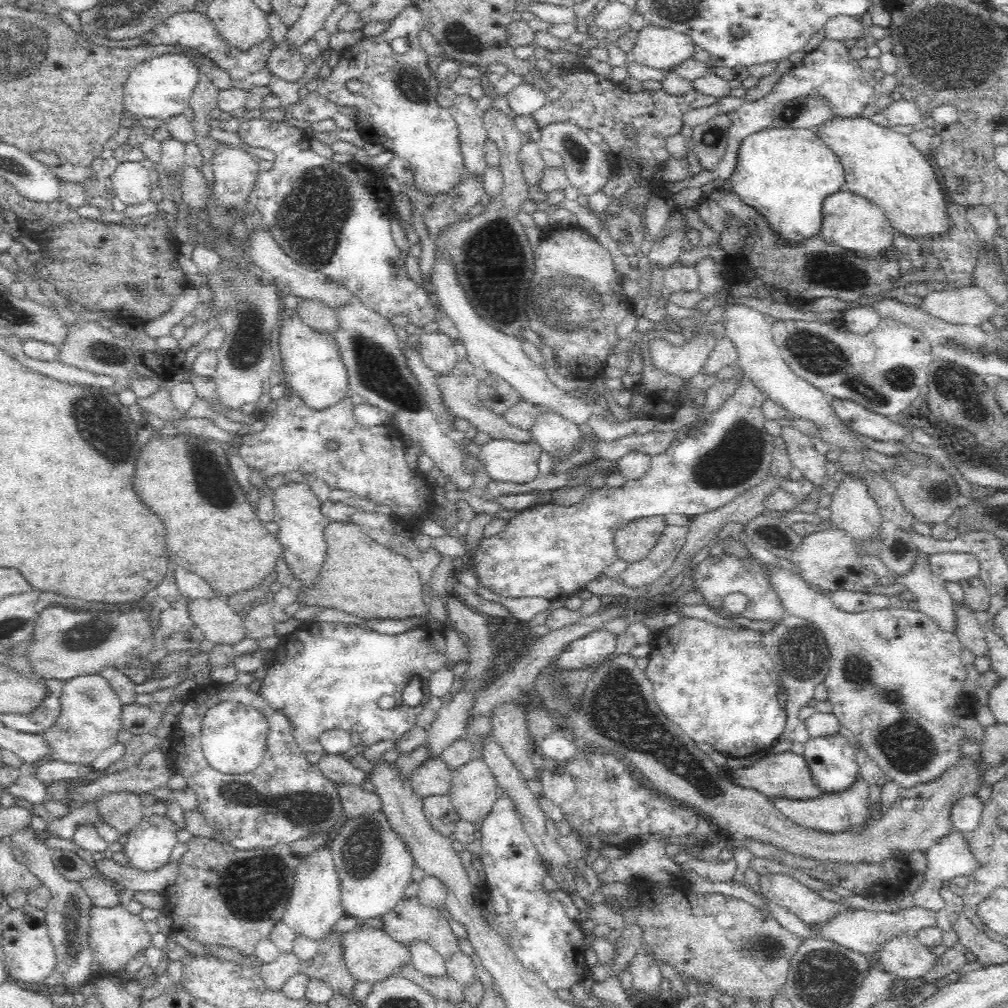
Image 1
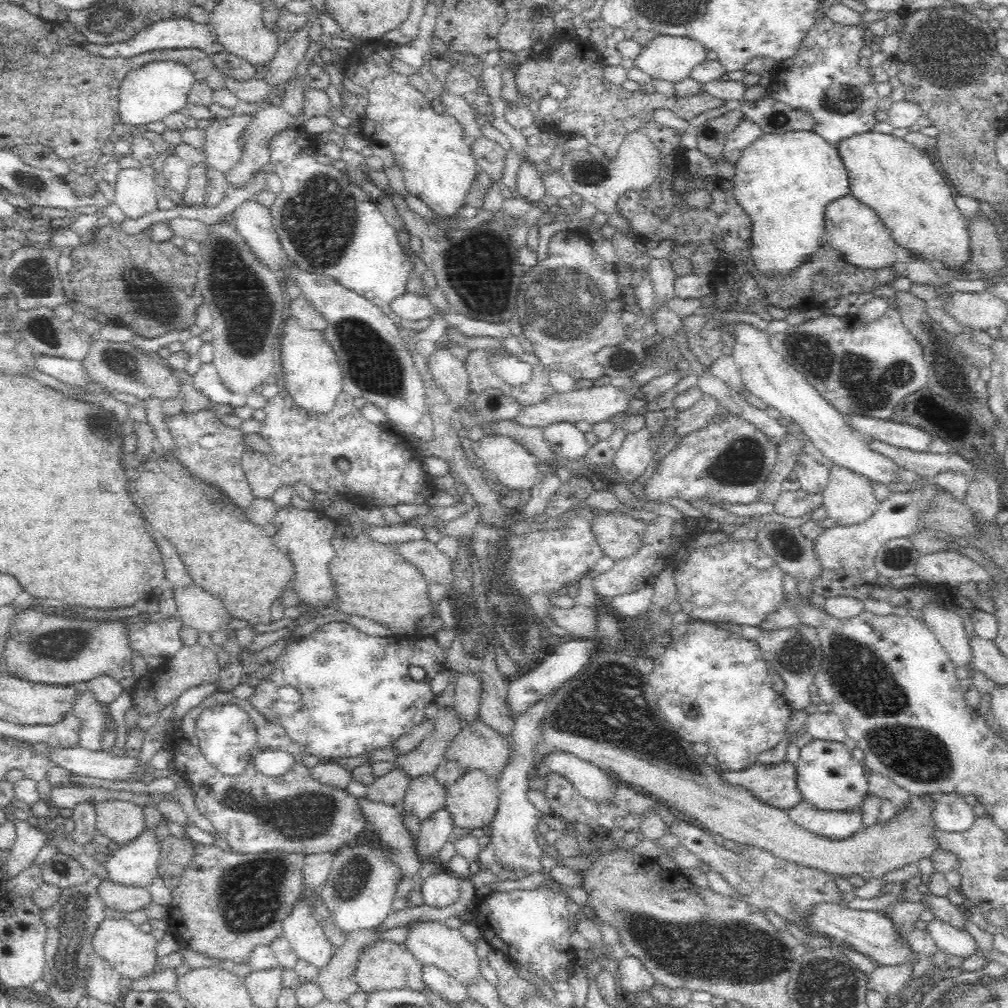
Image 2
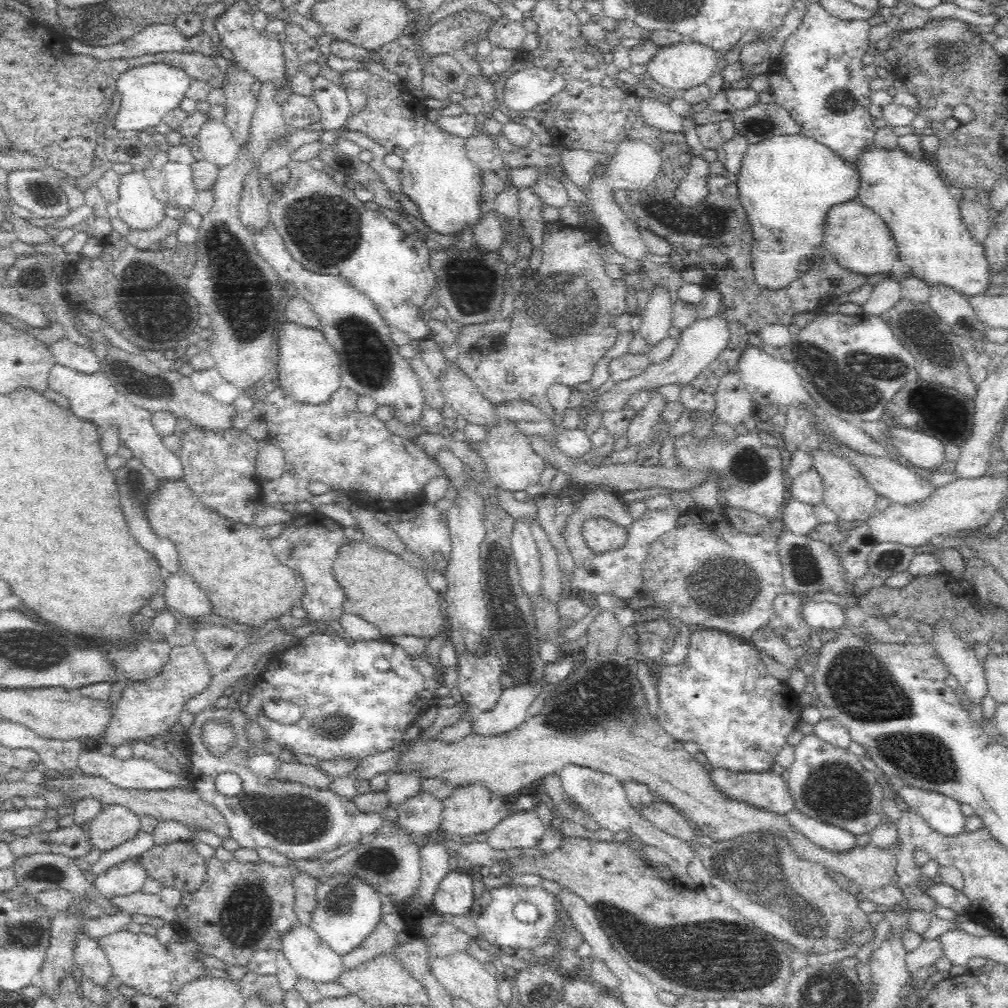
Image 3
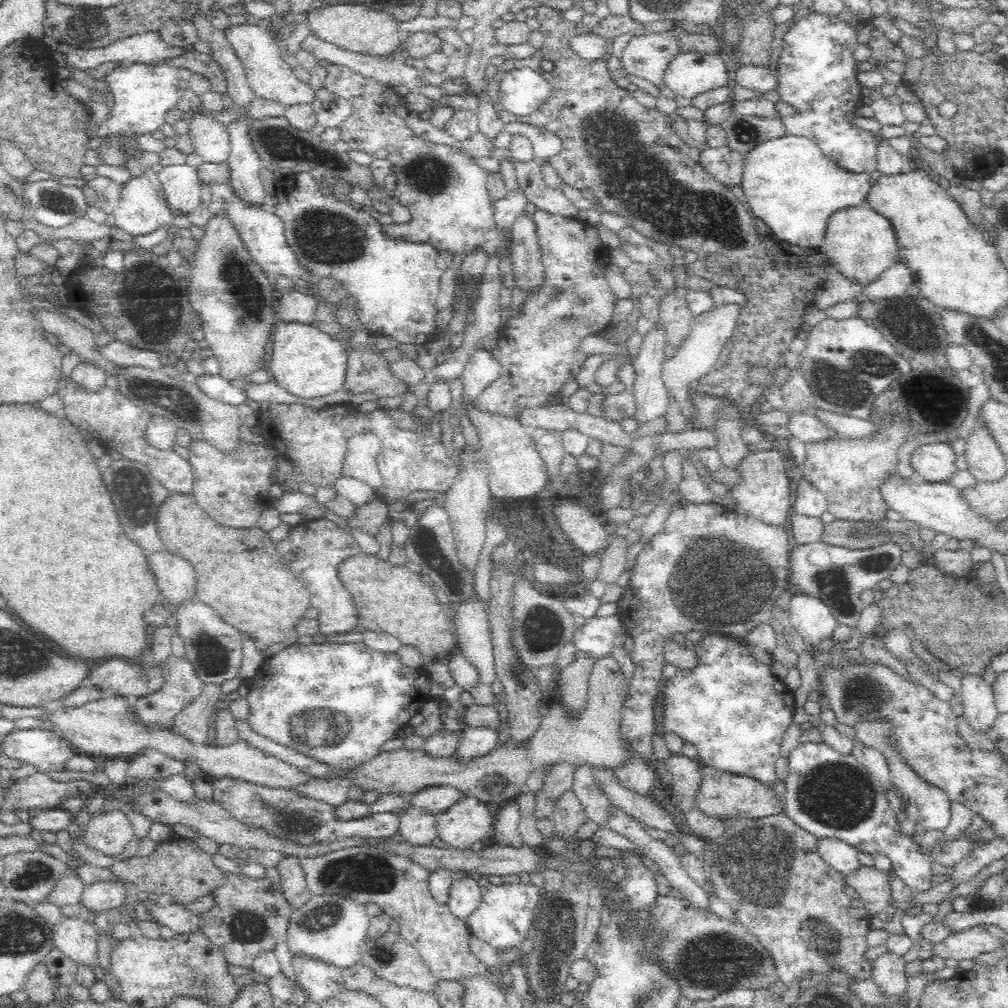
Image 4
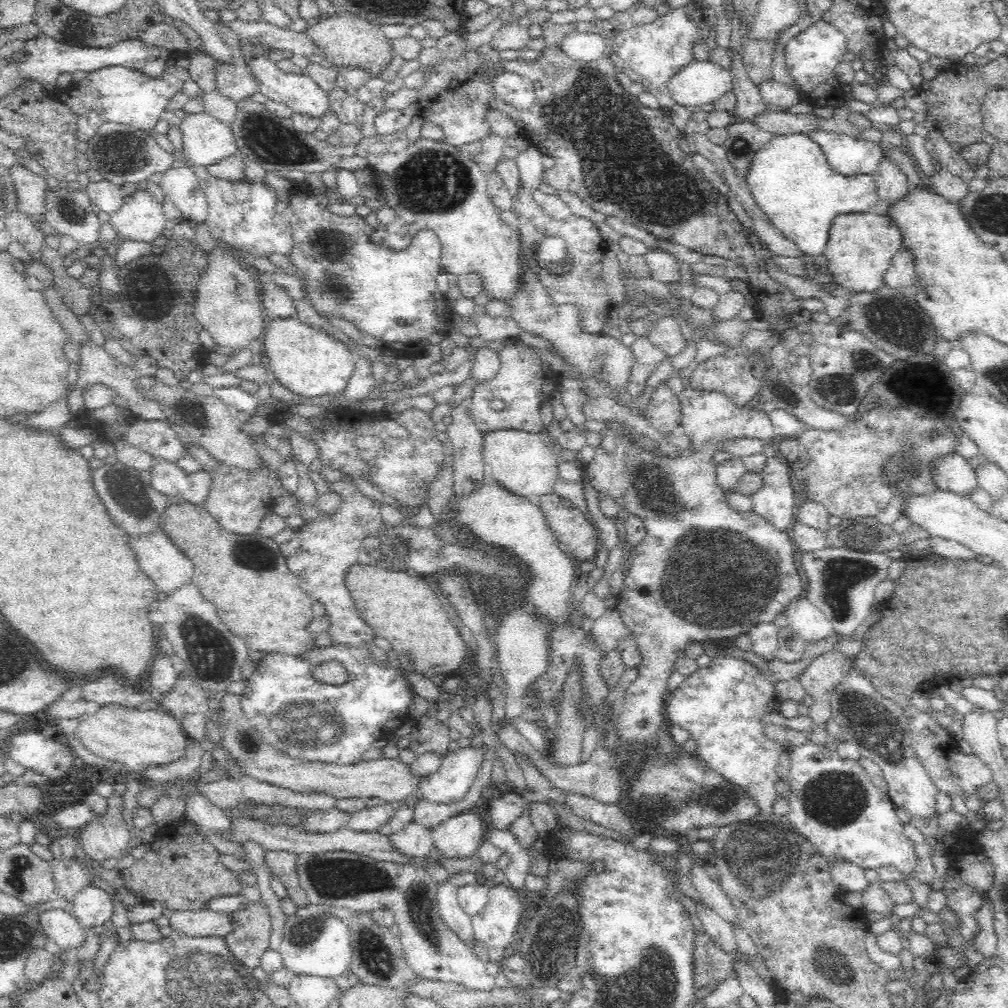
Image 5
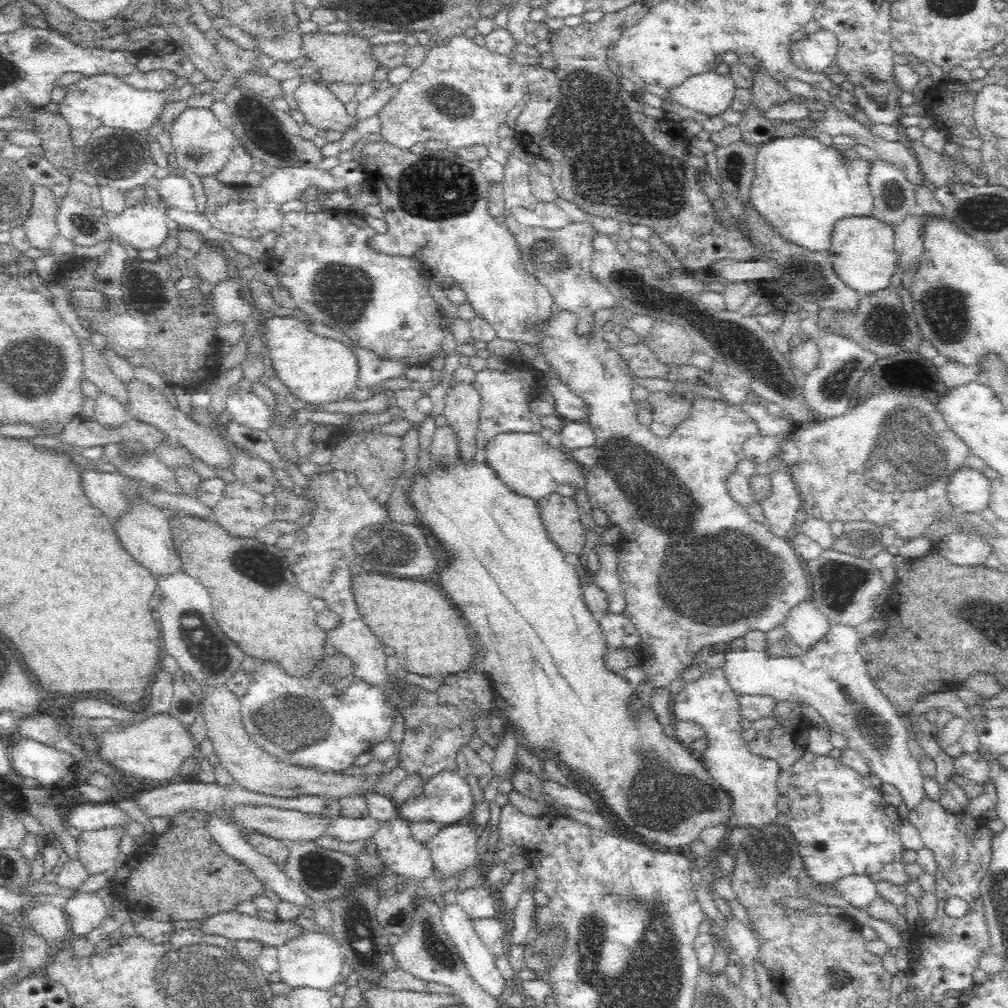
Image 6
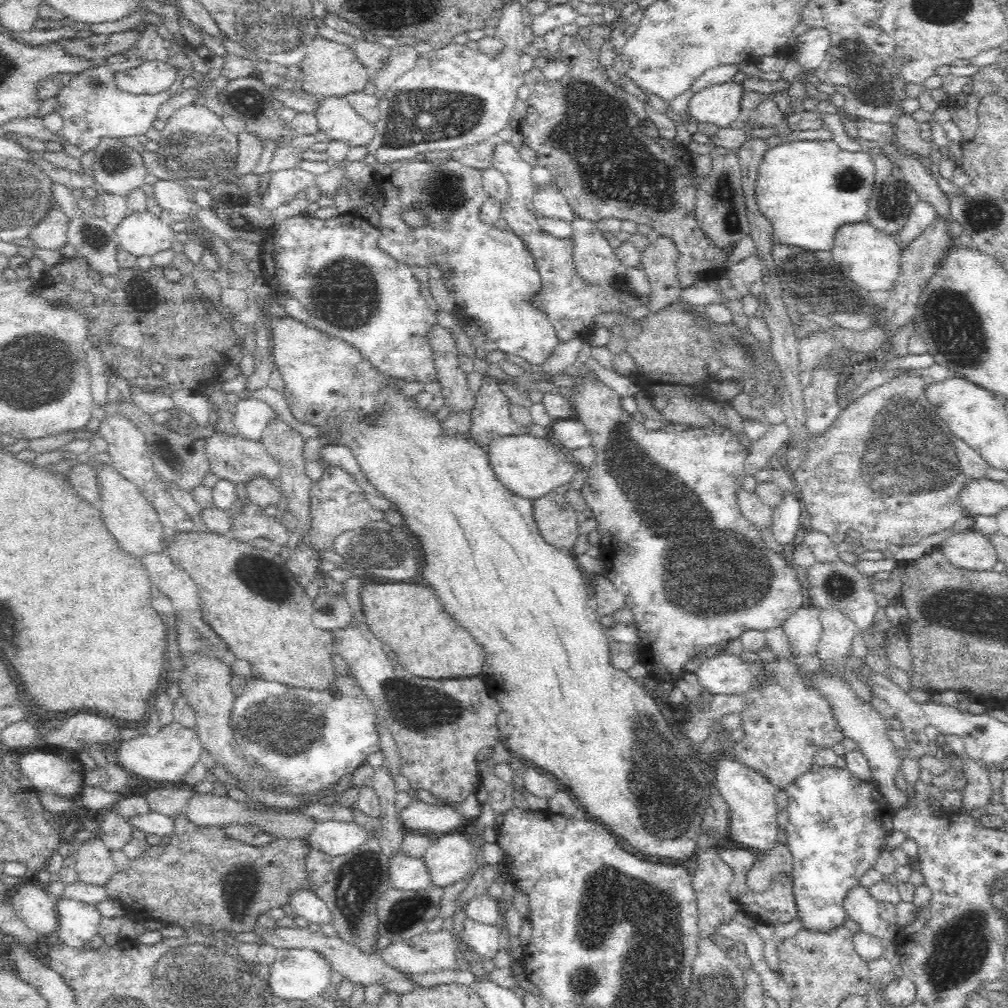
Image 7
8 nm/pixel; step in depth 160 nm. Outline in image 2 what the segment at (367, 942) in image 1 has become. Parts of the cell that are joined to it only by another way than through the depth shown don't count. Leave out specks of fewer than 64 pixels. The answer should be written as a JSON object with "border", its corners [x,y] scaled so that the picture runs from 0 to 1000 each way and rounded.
{"border":[[[377,933],[376,937],[362,942],[350,972],[353,974],[353,979],[363,987],[374,983],[420,984],[423,980],[420,974],[420,962],[417,954],[403,938]]]}

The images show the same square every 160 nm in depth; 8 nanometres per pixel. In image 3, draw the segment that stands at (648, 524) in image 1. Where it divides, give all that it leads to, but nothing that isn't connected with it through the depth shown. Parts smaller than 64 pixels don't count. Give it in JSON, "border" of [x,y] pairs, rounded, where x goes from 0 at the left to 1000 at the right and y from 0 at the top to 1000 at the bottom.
{"border":[[[583,514],[577,518],[577,534],[589,550],[599,550],[617,544],[624,526],[609,518],[593,514]]]}

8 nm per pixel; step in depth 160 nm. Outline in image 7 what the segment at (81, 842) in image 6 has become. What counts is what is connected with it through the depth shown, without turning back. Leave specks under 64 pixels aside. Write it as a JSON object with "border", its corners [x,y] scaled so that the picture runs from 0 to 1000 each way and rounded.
{"border":[[[98,829],[81,835],[73,850],[76,873],[83,877],[104,879],[117,865],[110,843]]]}

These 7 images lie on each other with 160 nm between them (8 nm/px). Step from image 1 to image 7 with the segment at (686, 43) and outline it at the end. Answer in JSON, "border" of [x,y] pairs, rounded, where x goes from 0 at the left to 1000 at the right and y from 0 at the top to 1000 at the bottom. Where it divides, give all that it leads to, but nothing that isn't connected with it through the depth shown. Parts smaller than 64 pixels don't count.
{"border":[[[727,80],[705,84],[686,95],[682,111],[692,121],[708,123],[716,128],[727,126],[737,116],[738,90],[736,83]]]}

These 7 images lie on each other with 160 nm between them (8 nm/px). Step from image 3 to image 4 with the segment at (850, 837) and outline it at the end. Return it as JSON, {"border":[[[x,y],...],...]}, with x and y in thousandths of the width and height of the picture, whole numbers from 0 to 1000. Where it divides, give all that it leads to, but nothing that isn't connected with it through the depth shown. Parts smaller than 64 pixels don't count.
{"border":[[[831,831],[812,832],[812,843],[815,851],[835,869],[843,869],[851,865],[854,856],[851,853],[851,844]]]}

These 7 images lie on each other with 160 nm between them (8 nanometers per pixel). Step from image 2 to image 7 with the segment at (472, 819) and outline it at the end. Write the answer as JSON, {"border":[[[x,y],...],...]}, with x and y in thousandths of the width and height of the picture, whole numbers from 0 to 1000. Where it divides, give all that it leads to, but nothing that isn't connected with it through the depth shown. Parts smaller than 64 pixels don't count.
{"border":[[[456,826],[432,830],[425,838],[420,854],[425,862],[428,877],[441,882],[456,875],[469,863],[470,842]]]}

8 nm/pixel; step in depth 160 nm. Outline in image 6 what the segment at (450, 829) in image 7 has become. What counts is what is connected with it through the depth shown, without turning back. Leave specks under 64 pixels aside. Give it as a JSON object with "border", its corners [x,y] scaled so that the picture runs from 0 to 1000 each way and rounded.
{"border":[[[437,766],[419,781],[420,786],[417,790],[411,790],[393,801],[395,811],[406,816],[430,815],[438,820],[442,820],[446,817],[452,817],[452,815],[456,815],[468,808],[471,794],[462,773],[456,770],[454,766]]]}

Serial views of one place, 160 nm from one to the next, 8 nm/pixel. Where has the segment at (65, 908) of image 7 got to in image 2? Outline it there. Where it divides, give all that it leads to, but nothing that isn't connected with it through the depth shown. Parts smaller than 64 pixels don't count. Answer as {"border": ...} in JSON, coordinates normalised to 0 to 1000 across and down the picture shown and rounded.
{"border":[[[144,822],[137,831],[129,833],[127,837],[119,839],[105,850],[101,851],[104,872],[120,879],[135,879],[143,881],[151,877],[157,868],[156,851],[158,850],[158,833],[152,830],[152,822]]]}

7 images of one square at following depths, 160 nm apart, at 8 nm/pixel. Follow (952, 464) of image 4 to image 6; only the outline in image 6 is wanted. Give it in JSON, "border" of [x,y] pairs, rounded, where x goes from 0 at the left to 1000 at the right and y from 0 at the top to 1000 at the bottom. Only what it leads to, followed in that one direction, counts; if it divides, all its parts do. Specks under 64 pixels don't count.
{"border":[[[956,463],[947,469],[939,482],[939,492],[947,507],[973,509],[982,503],[984,476],[973,467]]]}

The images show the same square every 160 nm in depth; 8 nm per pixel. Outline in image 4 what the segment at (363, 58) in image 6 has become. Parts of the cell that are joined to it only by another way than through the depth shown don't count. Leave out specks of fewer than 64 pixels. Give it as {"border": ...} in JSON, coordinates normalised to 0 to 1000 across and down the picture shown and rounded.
{"border":[[[325,5],[307,11],[303,17],[308,25],[309,35],[341,51],[371,57],[387,56],[399,45],[395,22],[381,12],[365,10],[357,5]]]}

